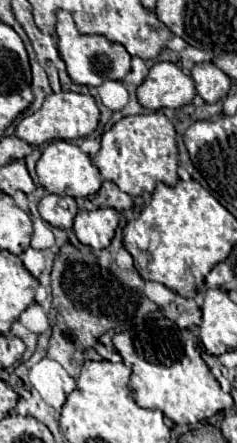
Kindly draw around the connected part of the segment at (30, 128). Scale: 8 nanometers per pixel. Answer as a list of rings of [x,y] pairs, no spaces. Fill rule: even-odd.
[[[62,91],[62,93],[52,93],[44,99],[42,107],[24,117],[18,127],[16,127],[16,137],[26,141],[28,145],[36,147],[42,143],[48,143],[52,139],[78,139],[78,137],[86,137],[90,135],[100,119],[100,111],[96,101],[90,95],[82,95],[82,93],[72,93],[72,91]]]

